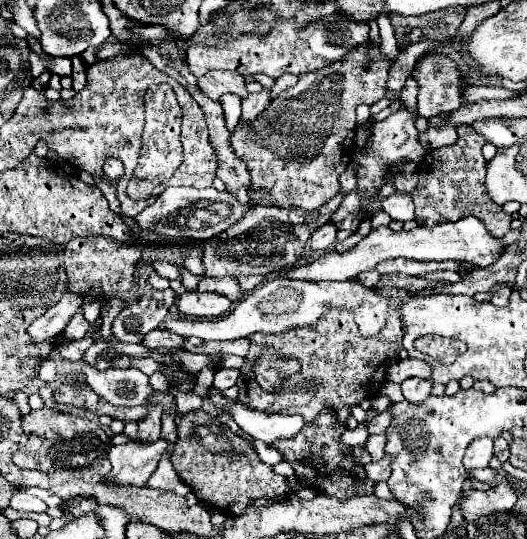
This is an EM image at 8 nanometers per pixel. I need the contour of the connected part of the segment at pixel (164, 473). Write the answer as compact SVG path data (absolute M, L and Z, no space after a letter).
M166 451L156 467L156 471L151 475L147 486L153 489L164 489L164 491L174 491L176 495L188 495L190 487L176 475L172 467L172 451Z

